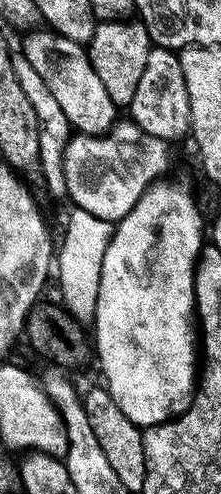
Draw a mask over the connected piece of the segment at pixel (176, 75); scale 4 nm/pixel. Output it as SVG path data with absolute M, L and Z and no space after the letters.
M150 47L143 78L139 78L139 86L135 86L135 98L131 98L127 112L133 123L147 134L166 142L174 142L184 132L186 135L190 131L187 84L180 58L174 49Z

